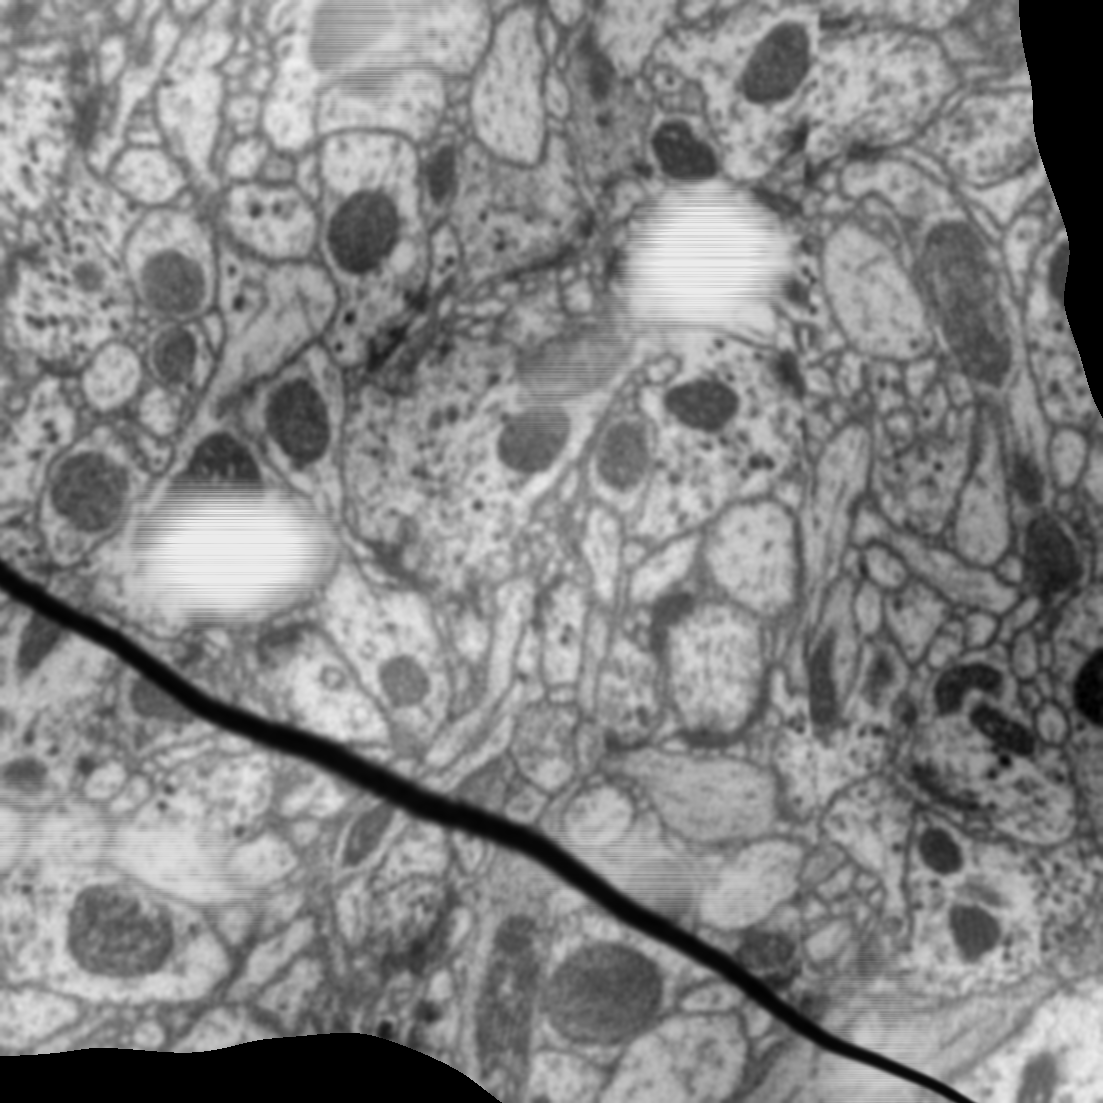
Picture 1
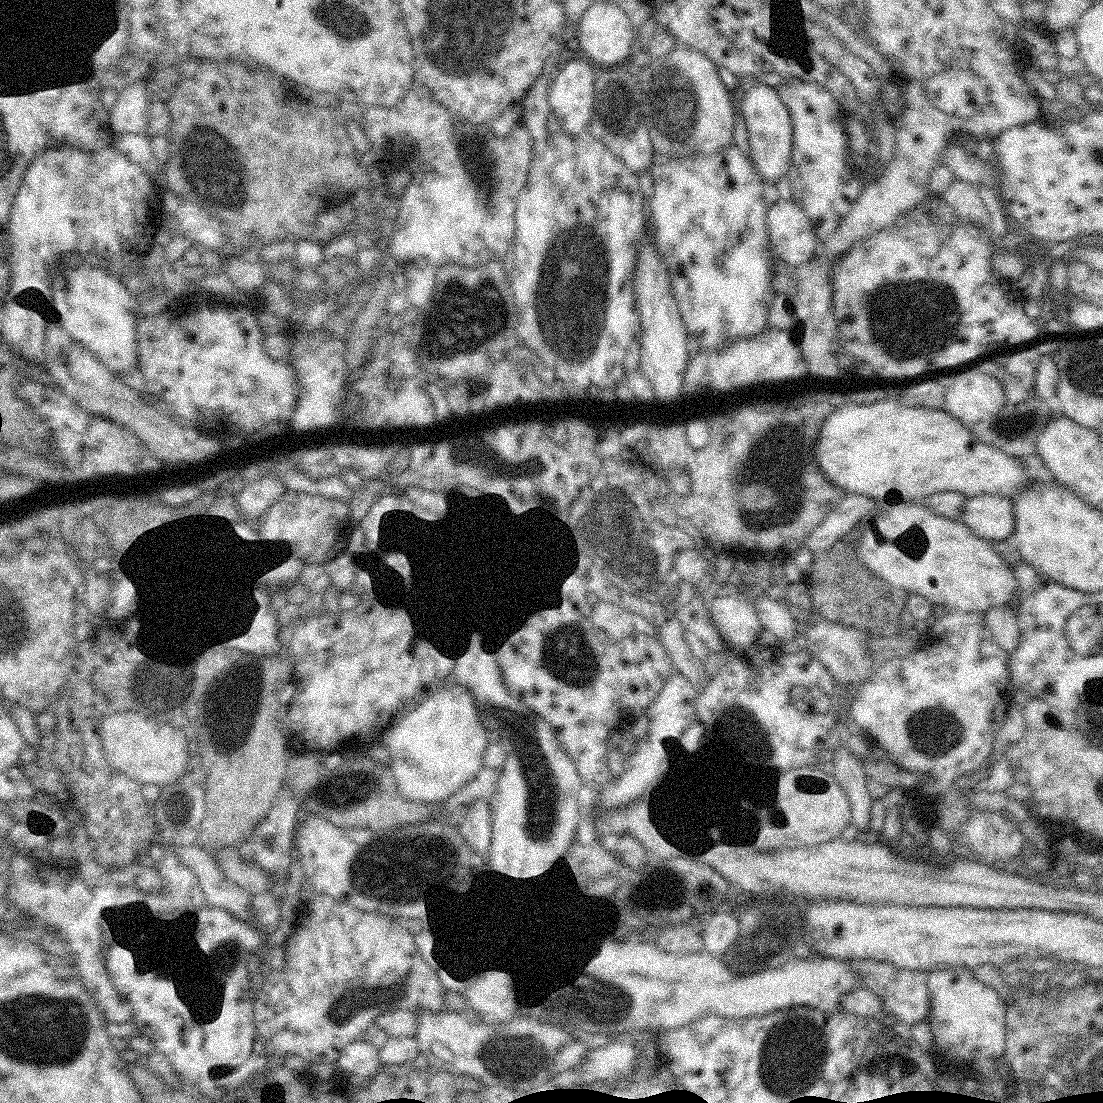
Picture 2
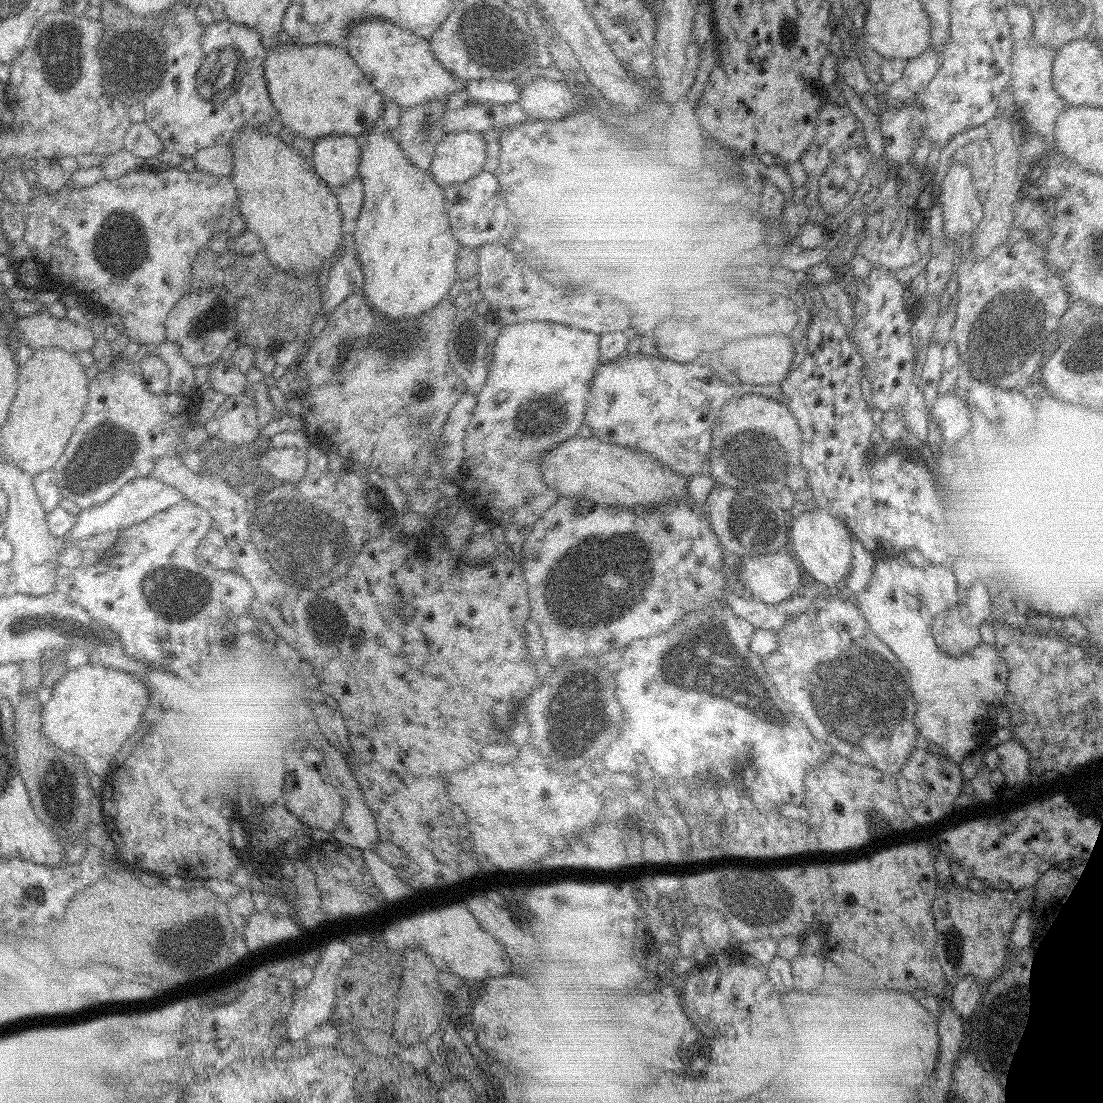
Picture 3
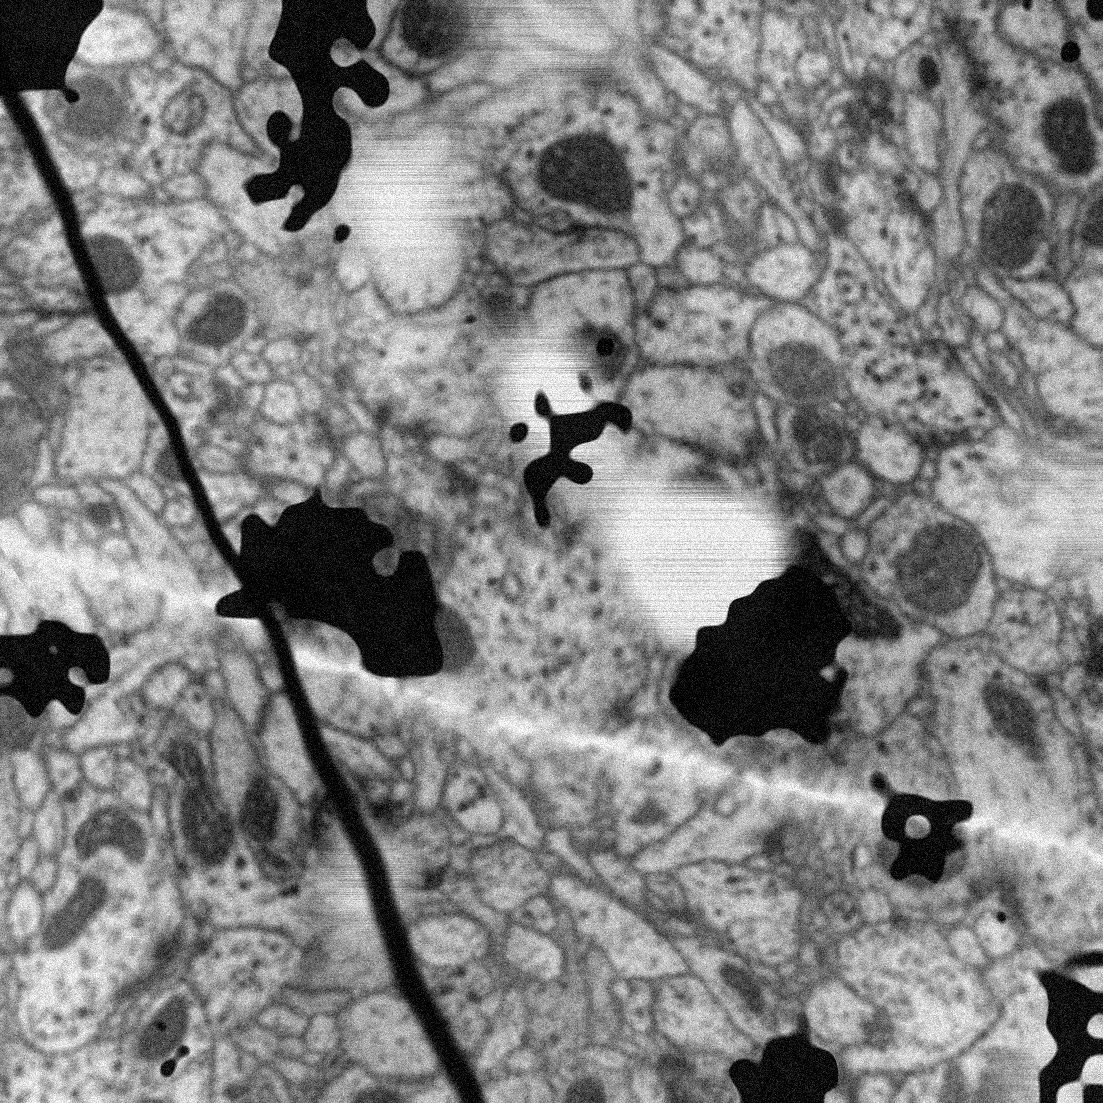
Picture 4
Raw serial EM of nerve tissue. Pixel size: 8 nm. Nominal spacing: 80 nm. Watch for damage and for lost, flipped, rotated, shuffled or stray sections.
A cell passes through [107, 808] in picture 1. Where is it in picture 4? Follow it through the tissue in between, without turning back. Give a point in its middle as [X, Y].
[964, 941]

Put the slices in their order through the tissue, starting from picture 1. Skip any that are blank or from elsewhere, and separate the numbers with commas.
1, 4, 3, 2

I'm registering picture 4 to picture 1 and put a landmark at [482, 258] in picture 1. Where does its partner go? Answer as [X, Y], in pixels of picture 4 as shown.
[468, 409]

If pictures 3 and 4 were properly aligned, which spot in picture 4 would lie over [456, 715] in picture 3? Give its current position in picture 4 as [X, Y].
[582, 711]

